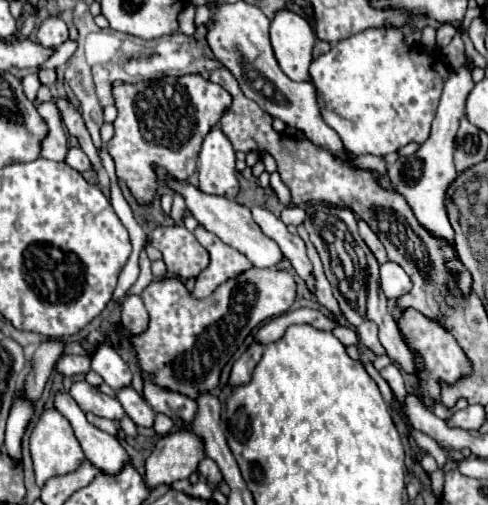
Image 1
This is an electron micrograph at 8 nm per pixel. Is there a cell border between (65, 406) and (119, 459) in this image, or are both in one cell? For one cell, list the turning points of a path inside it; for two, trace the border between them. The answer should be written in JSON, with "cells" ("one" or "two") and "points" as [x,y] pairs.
{"cells":"one","points":[[103,450]]}

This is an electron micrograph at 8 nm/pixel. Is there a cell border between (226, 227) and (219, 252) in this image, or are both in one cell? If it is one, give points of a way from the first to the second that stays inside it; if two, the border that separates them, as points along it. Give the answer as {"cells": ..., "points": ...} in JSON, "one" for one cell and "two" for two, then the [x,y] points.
{"cells":"two","points":[[199,225],[204,226],[208,232],[216,234],[224,244],[239,250],[252,262],[253,267]]}

